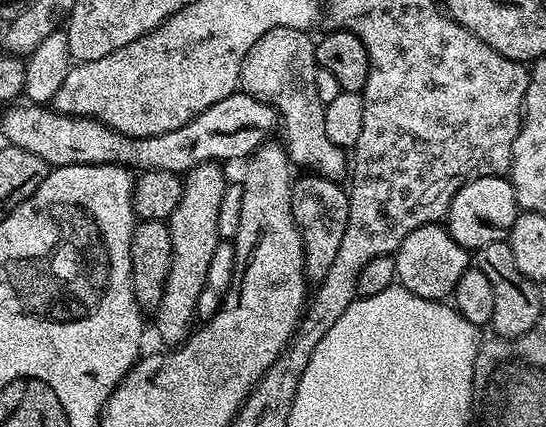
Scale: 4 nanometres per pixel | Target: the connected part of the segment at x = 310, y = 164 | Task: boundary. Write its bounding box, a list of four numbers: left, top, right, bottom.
[240,27,348,182]

